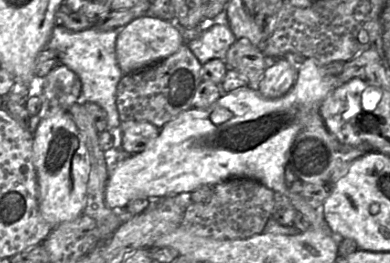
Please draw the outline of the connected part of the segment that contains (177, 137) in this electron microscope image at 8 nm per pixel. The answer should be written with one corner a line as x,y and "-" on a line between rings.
304,59
300,68
297,70
297,77
293,87
282,97
275,99
268,99
263,97
255,86
246,85
240,89
234,90
232,93
221,95
220,98
211,106
205,109
191,108
188,111
181,113
178,117
166,124
163,128
160,128
160,134
158,137
142,152
127,156
126,158
113,158
111,166
109,168
109,174
105,189
105,202
107,206
113,211
122,211
126,209
127,205
136,199
150,199
158,200
167,197
174,197
180,194
189,194
203,185
215,186
221,182
224,182
231,178
250,178
254,179
265,187
273,190
276,195
286,195
293,206
305,214
306,221
309,222
310,228
323,232
328,236
336,236
328,225
323,211
321,208
313,208
307,204
300,194
289,193
286,180
285,180
285,165
288,152
294,143
296,137
303,129
306,119
313,111
317,111
321,102
338,86
337,76
327,75
319,64
314,59

